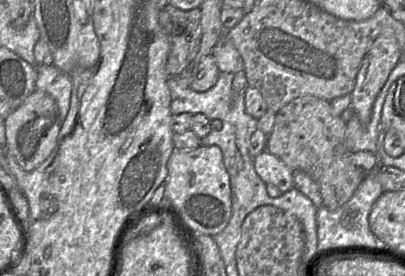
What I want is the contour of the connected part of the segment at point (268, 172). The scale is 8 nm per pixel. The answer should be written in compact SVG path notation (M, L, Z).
M268 150L253 160L254 168L266 184L275 185L282 193L294 188L293 170Z

